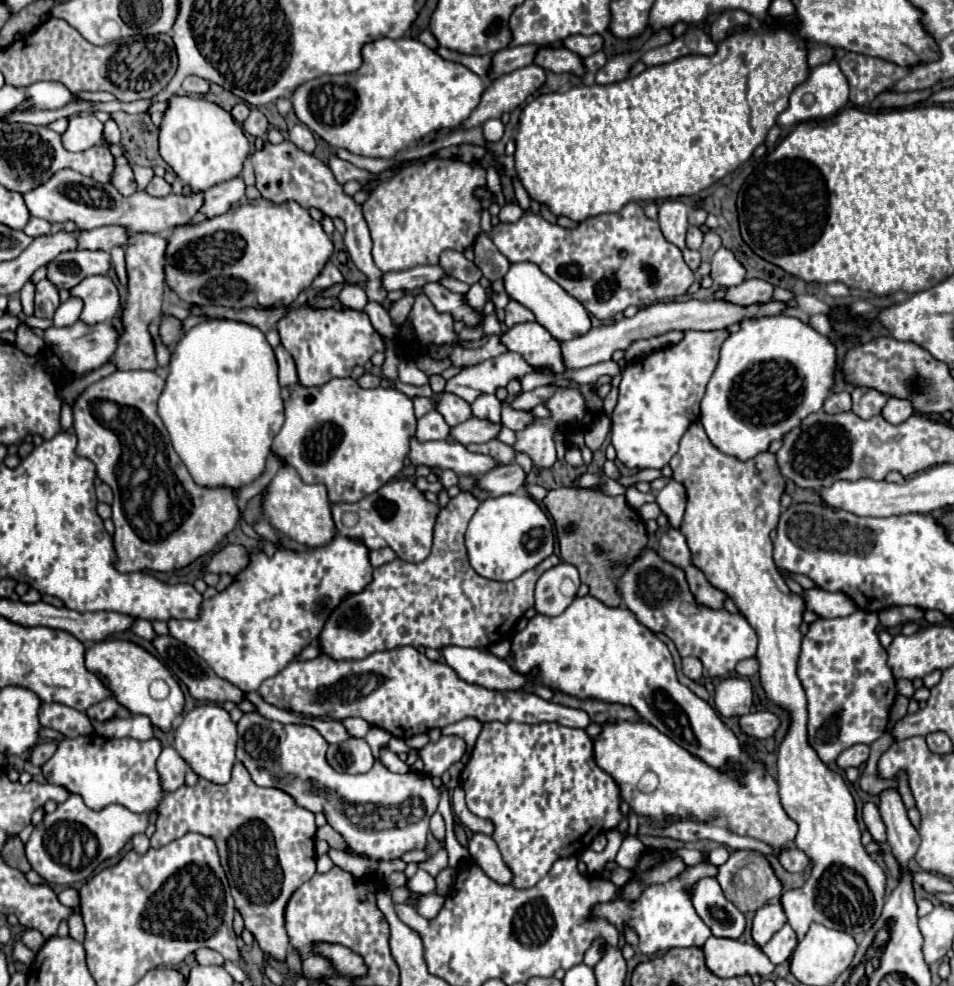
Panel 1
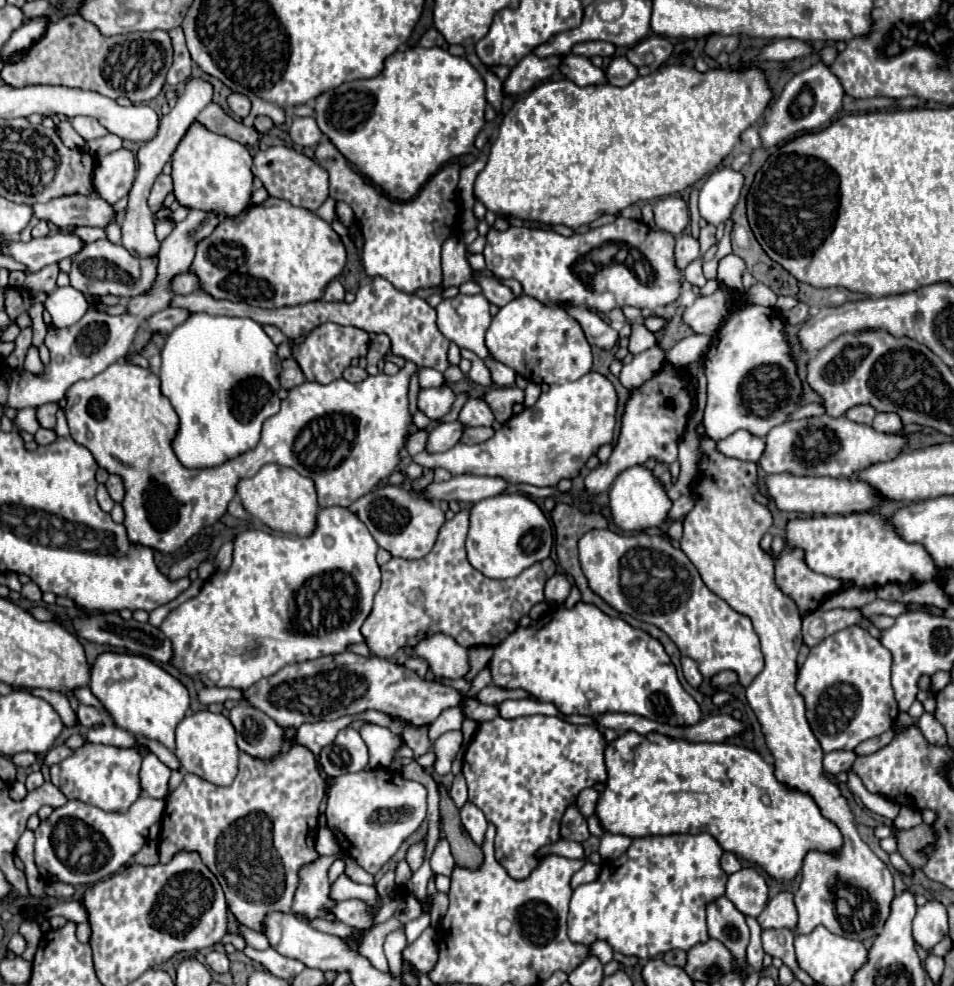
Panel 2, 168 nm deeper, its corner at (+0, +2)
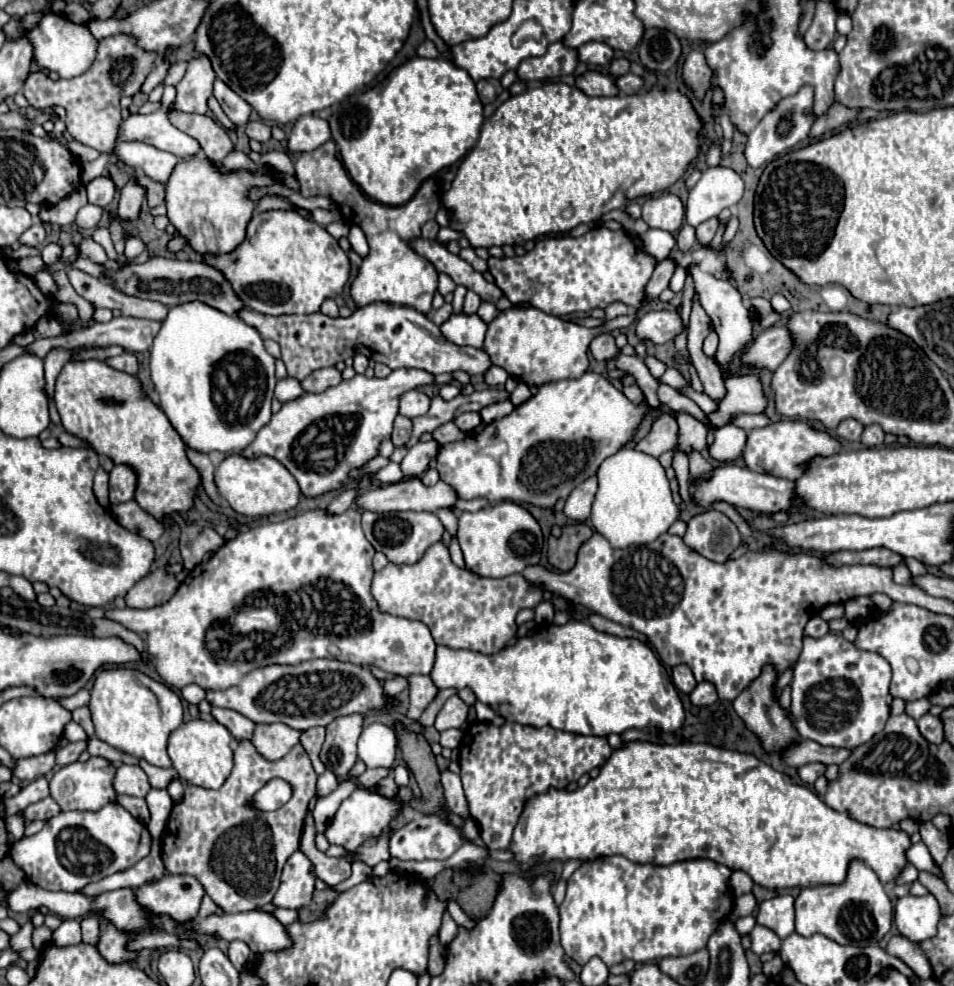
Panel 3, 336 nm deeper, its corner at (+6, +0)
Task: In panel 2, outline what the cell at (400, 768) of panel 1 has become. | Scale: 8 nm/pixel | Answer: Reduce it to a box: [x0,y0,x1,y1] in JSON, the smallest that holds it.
[197,688,243,704]

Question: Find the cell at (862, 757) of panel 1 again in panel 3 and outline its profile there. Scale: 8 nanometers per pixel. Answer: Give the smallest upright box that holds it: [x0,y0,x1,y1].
[799,762,827,784]

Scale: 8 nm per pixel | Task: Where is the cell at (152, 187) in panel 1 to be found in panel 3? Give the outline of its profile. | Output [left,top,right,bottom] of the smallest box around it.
[137,173,165,208]

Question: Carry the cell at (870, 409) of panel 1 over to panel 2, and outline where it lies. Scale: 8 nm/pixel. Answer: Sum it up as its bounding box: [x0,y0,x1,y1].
[847,406,875,424]

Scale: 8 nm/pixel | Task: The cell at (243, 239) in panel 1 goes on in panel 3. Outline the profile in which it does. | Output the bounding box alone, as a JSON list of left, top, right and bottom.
[203,210,349,314]

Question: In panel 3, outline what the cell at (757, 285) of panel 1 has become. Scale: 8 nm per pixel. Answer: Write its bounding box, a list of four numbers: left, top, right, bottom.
[637,310,683,344]

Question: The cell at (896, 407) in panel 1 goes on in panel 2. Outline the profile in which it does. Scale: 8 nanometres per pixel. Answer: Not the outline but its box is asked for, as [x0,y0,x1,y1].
[873,412,903,434]

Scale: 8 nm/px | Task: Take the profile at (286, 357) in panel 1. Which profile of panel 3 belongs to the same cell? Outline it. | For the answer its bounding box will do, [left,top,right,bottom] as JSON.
[275,376,303,402]

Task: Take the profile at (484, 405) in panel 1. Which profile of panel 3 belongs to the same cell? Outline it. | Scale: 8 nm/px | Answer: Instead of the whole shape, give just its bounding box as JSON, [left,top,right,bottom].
[455,412,483,432]

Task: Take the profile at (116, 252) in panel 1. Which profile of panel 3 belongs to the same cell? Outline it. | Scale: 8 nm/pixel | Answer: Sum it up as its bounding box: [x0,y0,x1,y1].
[77,204,103,230]

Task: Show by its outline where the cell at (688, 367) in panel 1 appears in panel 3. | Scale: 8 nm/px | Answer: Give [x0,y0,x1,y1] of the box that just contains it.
[565,478,597,522]

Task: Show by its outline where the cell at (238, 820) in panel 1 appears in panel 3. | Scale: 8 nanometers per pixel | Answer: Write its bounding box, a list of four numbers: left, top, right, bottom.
[161,740,317,912]

